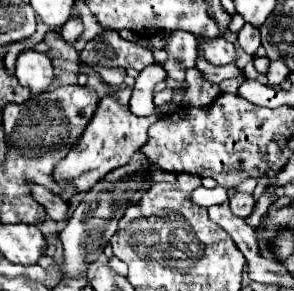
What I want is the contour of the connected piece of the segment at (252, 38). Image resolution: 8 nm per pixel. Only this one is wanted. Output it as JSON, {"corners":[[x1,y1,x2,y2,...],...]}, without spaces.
{"corners":[[245,24,243,28,241,28,241,32,237,34,237,38,239,38,239,46,247,52,247,54,255,54,257,52,257,48,261,46,261,42,259,42,259,30,253,26,253,24]]}

